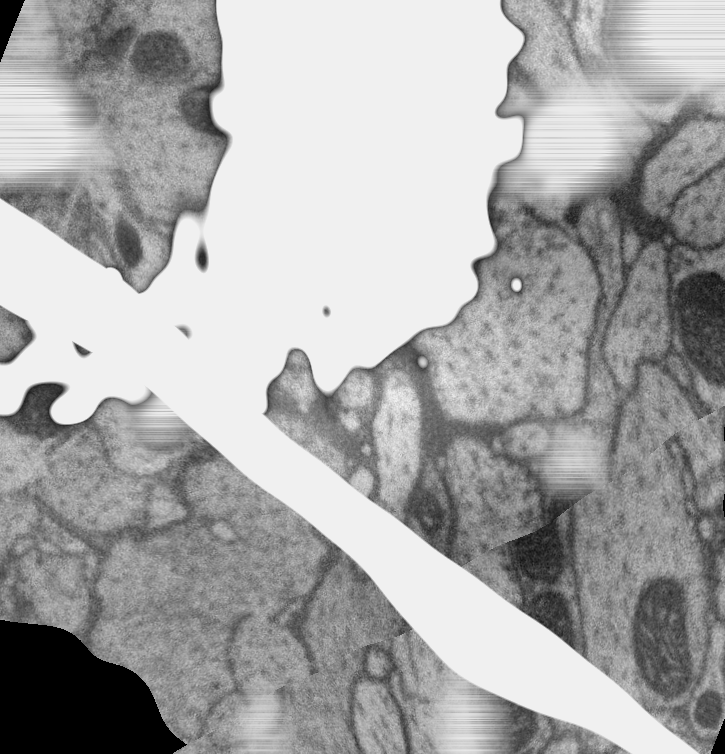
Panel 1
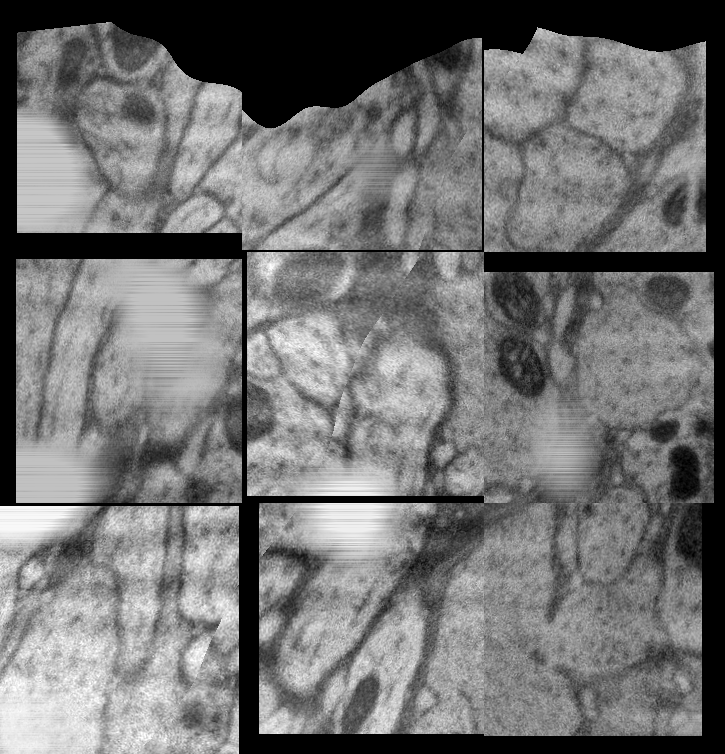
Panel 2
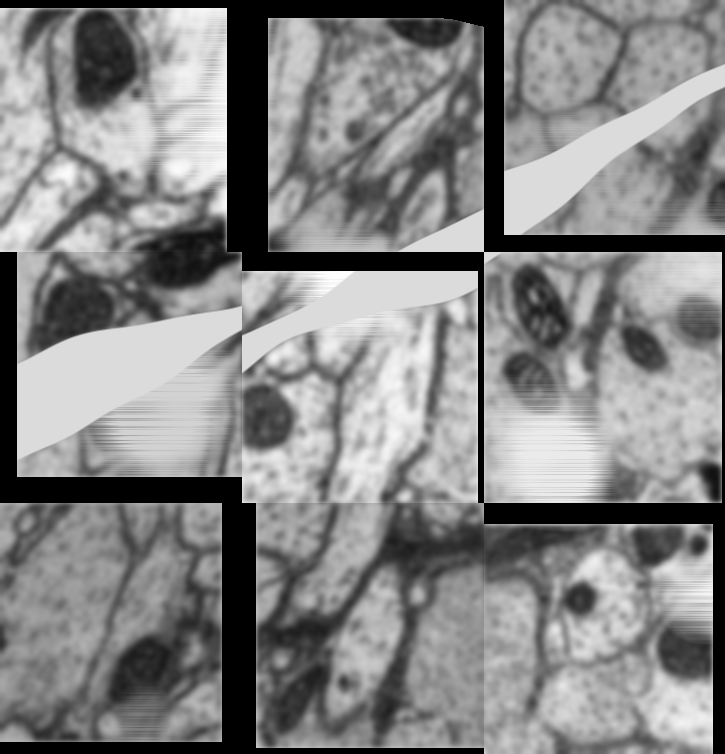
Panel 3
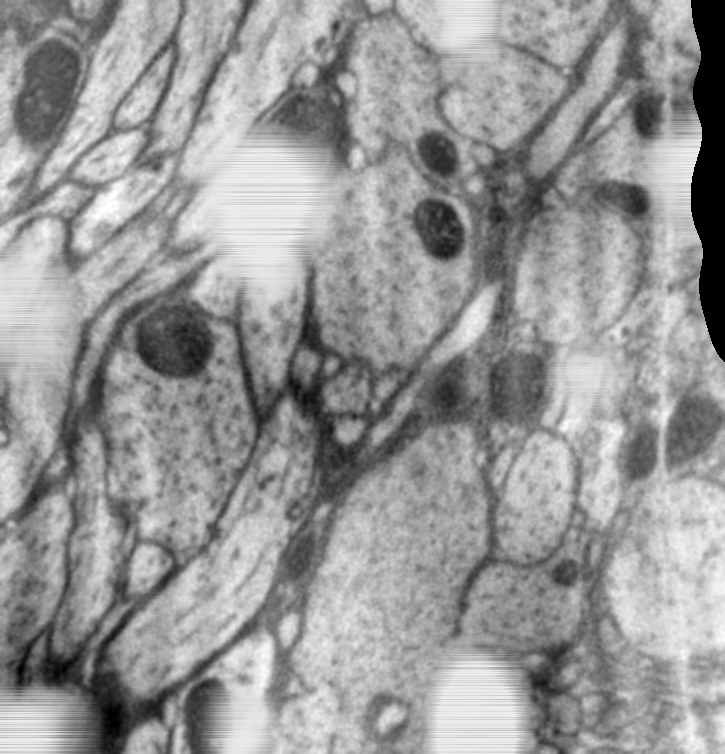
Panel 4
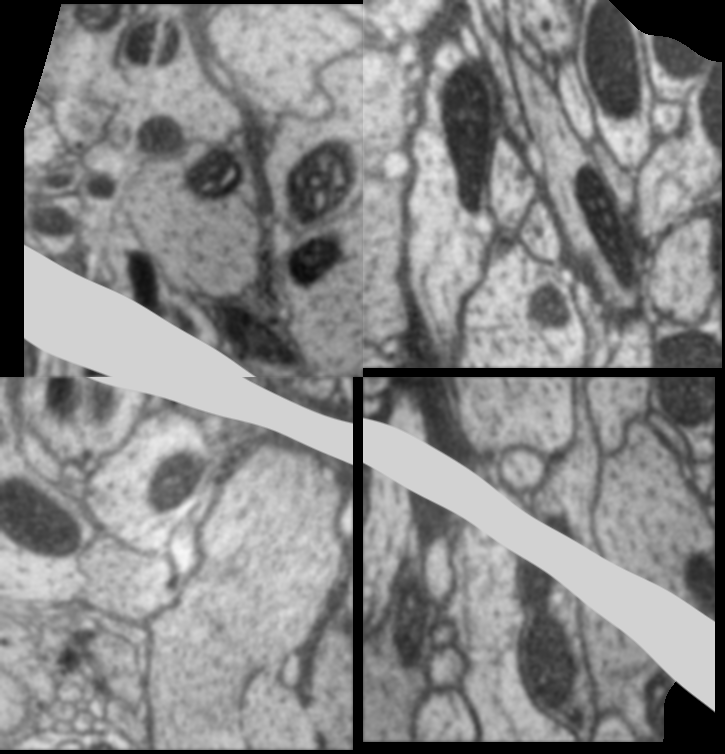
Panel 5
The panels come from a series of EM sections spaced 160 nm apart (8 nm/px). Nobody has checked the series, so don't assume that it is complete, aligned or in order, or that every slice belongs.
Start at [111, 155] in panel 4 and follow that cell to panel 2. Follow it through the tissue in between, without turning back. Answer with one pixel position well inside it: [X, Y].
[181, 226]

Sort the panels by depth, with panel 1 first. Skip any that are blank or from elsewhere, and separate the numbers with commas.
1, 5, 3, 2, 4

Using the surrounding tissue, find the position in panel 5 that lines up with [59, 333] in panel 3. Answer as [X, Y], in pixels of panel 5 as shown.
[689, 396]

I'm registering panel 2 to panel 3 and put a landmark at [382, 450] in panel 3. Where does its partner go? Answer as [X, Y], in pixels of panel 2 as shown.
[415, 415]

